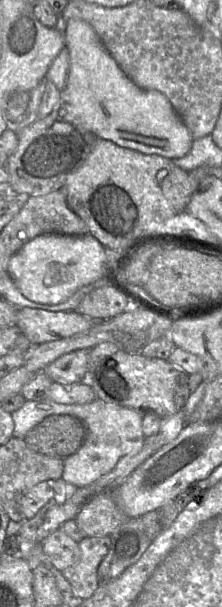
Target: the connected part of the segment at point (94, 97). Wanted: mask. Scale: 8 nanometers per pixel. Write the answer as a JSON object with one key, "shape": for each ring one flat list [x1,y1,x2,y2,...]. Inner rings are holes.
{"shape":[[81,19,65,22,65,48,69,52,70,66,61,99,67,104,67,112,73,114,84,128,99,138,145,154,158,154,174,160,189,153,194,139,167,96,158,90,142,89,136,85,111,56,89,23]]}

